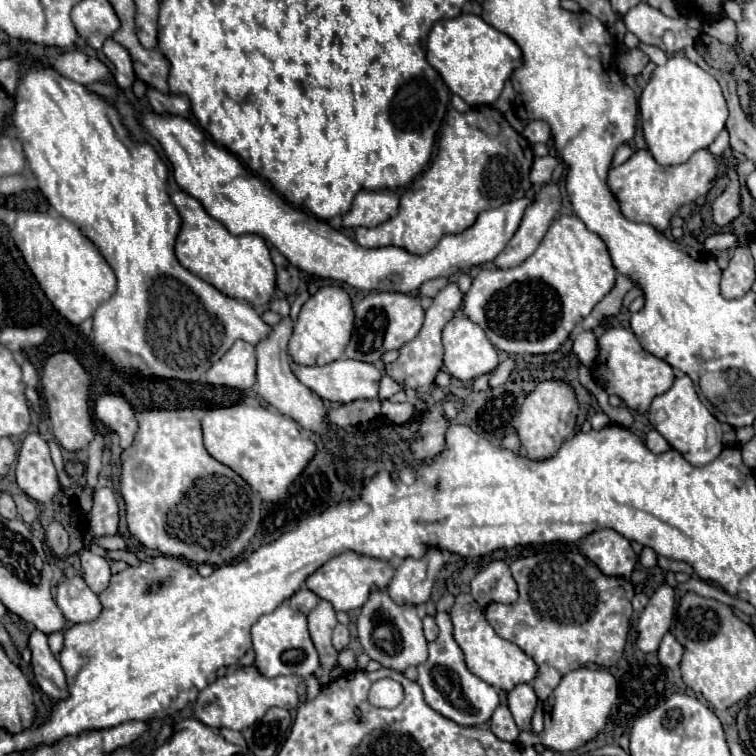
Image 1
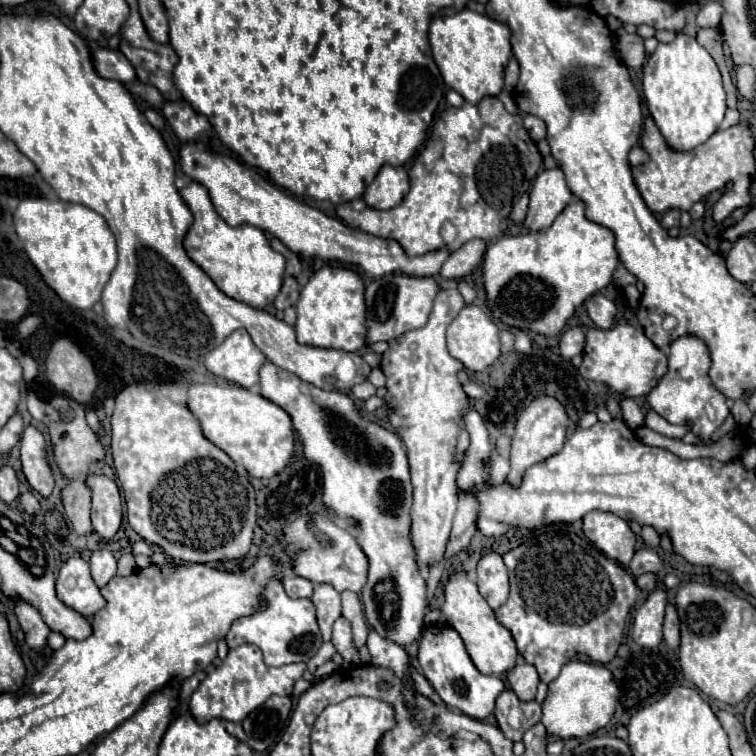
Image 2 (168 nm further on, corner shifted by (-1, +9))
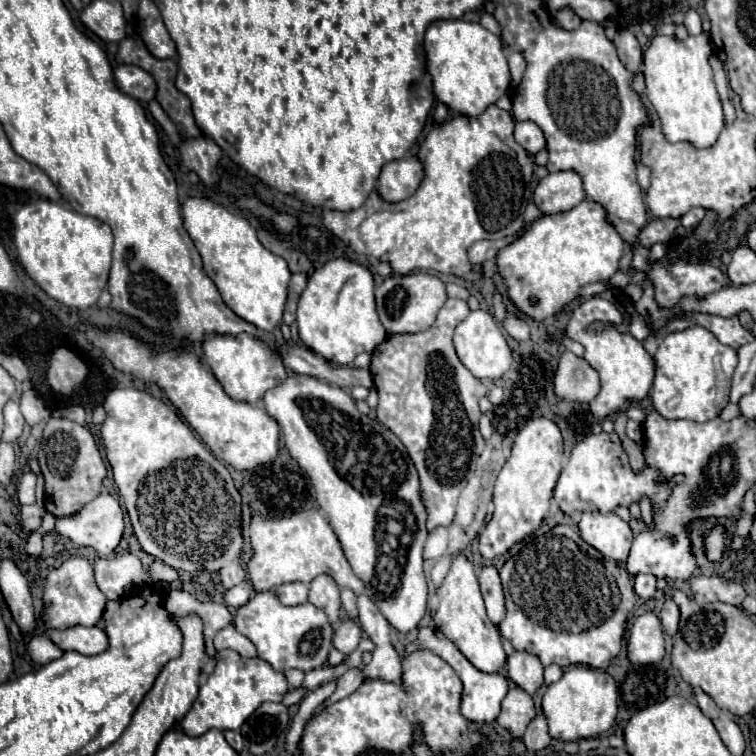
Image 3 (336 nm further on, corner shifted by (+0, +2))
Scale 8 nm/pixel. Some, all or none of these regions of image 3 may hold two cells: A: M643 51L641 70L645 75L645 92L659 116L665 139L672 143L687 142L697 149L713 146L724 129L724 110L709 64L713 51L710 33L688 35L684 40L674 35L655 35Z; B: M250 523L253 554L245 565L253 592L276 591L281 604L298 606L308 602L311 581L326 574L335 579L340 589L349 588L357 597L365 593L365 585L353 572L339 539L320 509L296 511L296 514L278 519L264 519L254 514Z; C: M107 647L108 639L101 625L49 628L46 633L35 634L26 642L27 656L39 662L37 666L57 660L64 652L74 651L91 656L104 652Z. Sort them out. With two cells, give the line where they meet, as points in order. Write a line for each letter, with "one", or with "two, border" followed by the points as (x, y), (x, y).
A: one
B: two, border (308, 585), (303, 581), (290, 581), (282, 583), (276, 590)
C: two, border (46, 632), (47, 636), (64, 651)

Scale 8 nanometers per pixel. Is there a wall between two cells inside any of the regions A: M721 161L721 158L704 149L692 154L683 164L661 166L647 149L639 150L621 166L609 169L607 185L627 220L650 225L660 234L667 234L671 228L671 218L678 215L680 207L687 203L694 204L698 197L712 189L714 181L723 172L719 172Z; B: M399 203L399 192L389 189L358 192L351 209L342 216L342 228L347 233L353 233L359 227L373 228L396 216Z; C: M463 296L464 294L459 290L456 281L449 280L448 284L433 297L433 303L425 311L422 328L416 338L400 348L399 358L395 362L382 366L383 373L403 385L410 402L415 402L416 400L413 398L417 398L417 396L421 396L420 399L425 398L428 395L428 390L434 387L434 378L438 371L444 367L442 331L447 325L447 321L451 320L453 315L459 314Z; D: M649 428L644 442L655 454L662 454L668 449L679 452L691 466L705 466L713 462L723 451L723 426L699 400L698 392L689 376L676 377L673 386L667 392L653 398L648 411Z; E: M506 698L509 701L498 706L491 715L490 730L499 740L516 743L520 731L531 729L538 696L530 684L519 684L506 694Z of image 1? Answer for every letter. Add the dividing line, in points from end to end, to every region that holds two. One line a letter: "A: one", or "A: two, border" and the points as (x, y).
A: one
B: one
C: one
D: two, border (651, 428), (667, 442), (669, 447)
E: two, border (506, 703), (514, 724), (520, 730)

